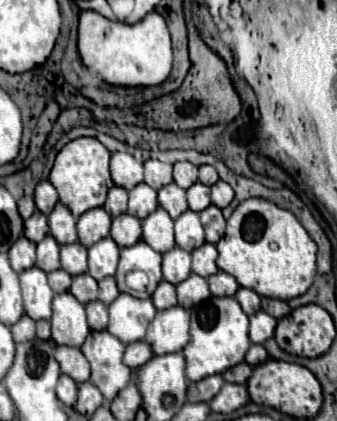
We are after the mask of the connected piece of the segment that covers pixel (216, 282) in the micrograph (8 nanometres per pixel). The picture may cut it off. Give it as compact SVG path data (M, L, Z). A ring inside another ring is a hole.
M227 272L213 274L213 276L207 278L207 282L209 282L209 288L211 288L213 296L235 296L235 292L239 290L237 280Z

